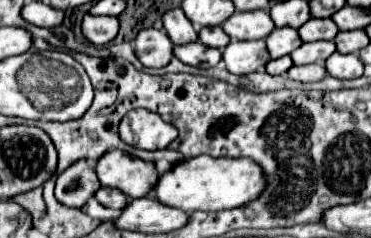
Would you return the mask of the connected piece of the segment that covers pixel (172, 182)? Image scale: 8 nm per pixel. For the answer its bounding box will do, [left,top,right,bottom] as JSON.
[153,156,265,214]

